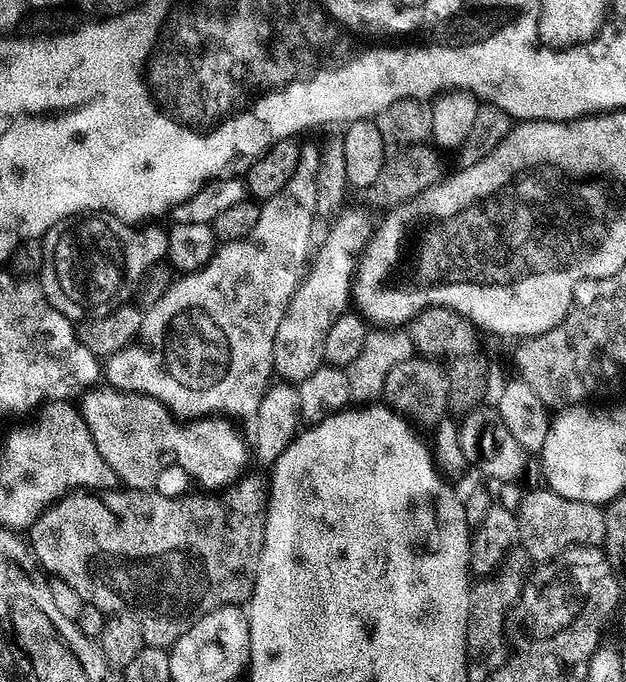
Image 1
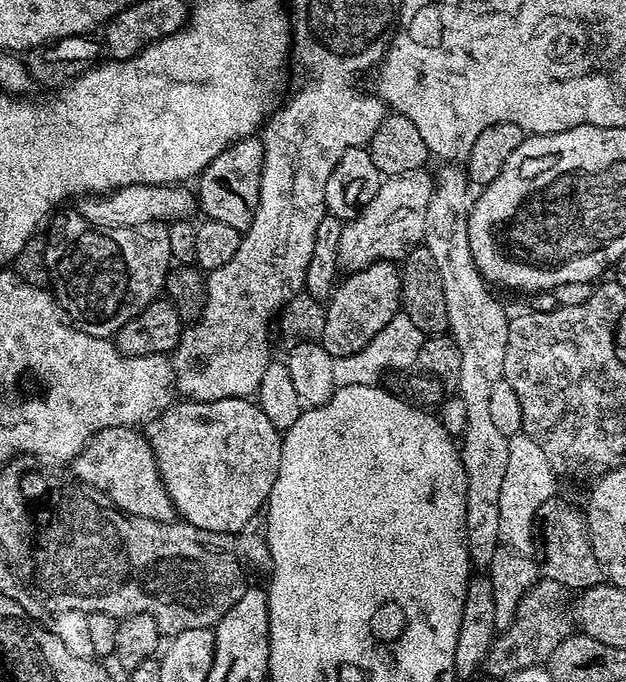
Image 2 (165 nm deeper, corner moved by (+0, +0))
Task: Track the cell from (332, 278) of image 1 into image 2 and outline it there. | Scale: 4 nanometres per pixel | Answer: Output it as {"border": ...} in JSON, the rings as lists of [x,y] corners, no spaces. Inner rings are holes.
{"border":[[[427,167],[406,174],[381,179],[378,194],[357,216],[344,224],[342,236],[338,238],[339,267],[345,273],[357,272],[379,260],[399,261],[410,249],[417,247],[424,239],[426,230],[426,210],[430,206],[434,176]]]}

